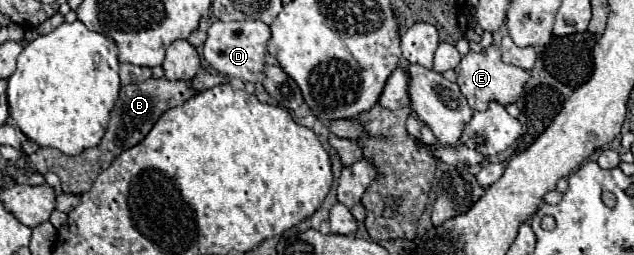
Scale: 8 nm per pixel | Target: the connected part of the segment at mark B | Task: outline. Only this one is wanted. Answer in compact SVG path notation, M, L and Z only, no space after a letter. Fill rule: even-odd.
M165 77L161 79L147 79L143 83L133 83L133 85L125 85L121 87L119 99L111 111L111 121L109 121L109 129L105 131L105 137L101 139L99 145L85 149L81 155L77 157L69 157L57 149L49 149L49 147L39 147L33 155L27 155L27 165L31 171L45 175L47 171L53 171L59 175L63 191L71 193L71 195L81 195L85 191L91 189L91 181L111 165L111 161L125 149L137 145L139 141L143 141L143 137L151 131L151 127L155 125L155 121L171 107L183 105L187 99L191 99L195 95L195 91L191 89L191 85L187 81L167 81Z

